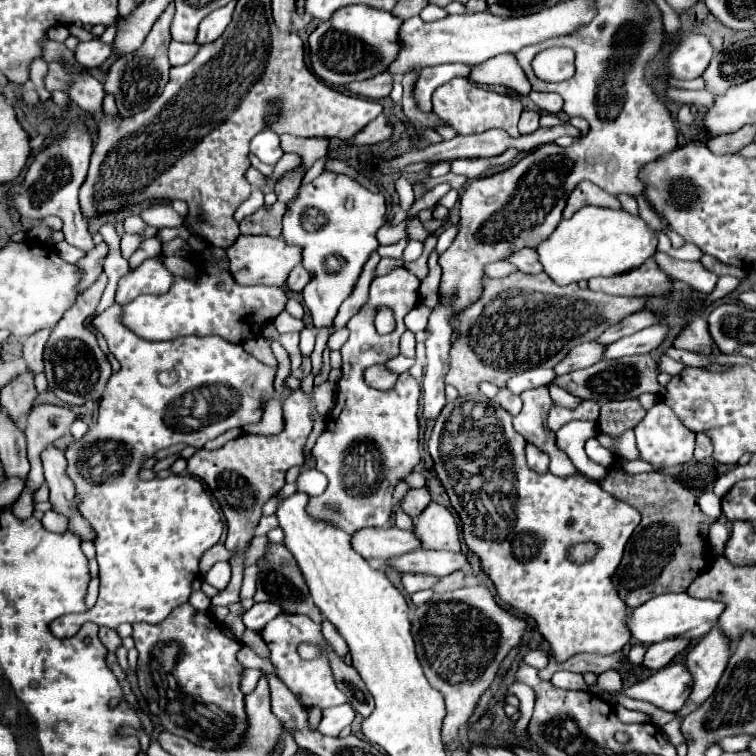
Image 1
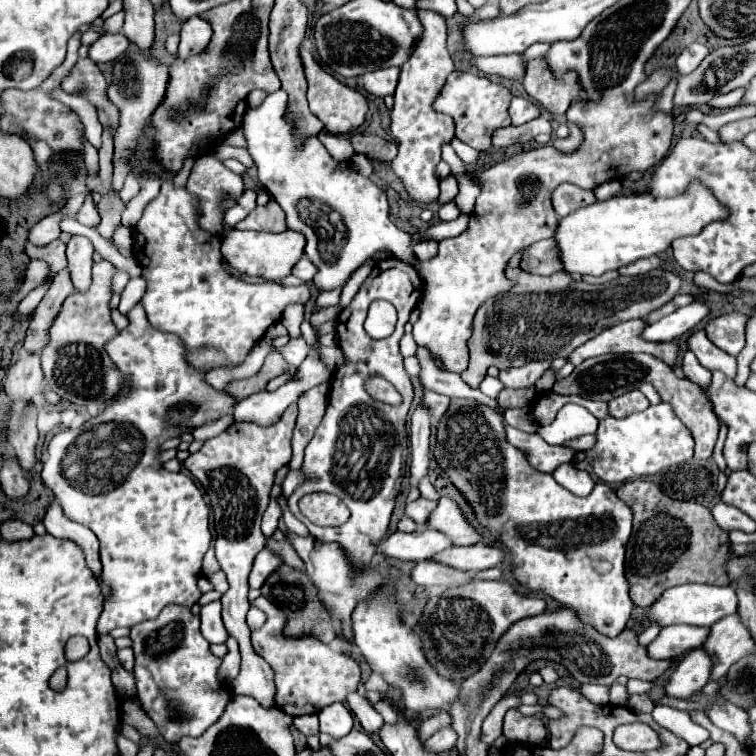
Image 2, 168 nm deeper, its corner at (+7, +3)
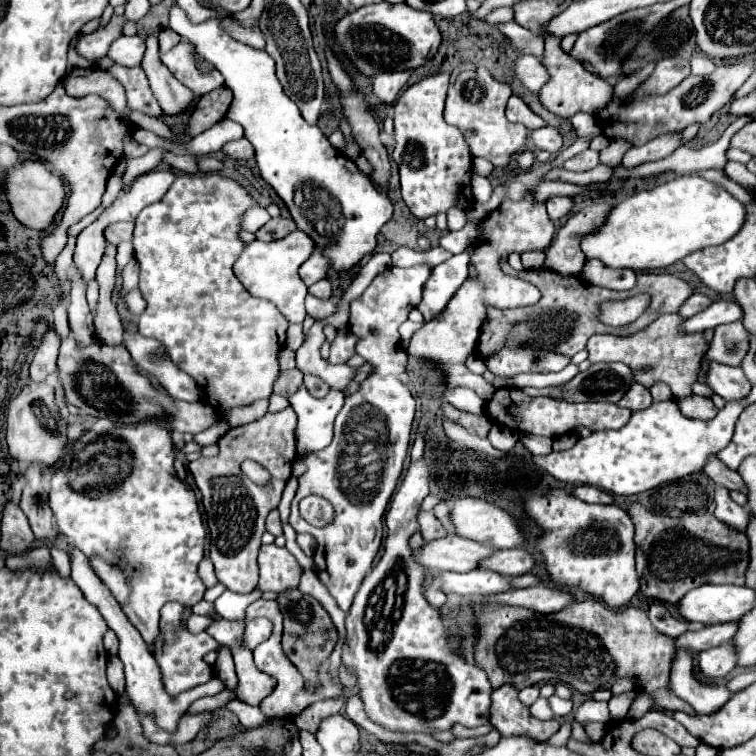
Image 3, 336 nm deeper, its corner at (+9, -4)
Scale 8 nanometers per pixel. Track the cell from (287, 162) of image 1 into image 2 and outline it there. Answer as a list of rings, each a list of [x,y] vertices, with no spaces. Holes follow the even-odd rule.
[[[201,156],[187,180],[187,188],[199,196],[199,226],[204,230],[211,230],[212,234],[221,235],[223,233],[223,214],[222,202],[229,198],[240,198],[243,186],[243,178],[225,168],[224,164],[215,156]]]

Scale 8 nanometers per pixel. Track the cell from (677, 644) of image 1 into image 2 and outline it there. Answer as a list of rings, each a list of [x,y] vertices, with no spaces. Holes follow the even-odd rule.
[[[685,624],[667,626],[649,644],[649,656],[653,656],[653,658],[677,658],[683,652],[699,648],[707,640],[709,632],[711,632],[711,628],[703,628],[703,626],[685,626]]]

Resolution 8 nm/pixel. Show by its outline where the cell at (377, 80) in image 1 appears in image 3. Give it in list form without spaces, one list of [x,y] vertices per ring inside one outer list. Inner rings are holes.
[[[409,71],[403,73],[381,73],[373,77],[373,95],[383,103],[393,103],[399,91],[405,87]]]

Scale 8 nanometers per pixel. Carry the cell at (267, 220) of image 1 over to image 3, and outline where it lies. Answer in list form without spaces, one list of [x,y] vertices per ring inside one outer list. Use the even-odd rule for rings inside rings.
[[[277,217],[277,219],[271,219],[269,223],[265,223],[257,233],[255,237],[261,239],[261,241],[273,241],[273,239],[281,239],[285,235],[289,235],[291,231],[295,231],[295,223],[289,219],[289,217]]]

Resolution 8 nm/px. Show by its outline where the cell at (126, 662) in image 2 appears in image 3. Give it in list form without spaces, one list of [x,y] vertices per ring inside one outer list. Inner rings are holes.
[[[111,657],[107,663],[107,681],[113,687],[117,695],[125,693],[125,675],[123,675],[123,663],[117,657]]]

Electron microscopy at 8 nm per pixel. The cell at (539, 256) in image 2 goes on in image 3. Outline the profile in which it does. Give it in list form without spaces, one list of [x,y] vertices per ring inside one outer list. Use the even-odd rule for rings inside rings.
[[[593,203],[581,209],[579,213],[573,213],[569,221],[555,235],[551,247],[545,251],[547,257],[545,257],[543,269],[551,269],[561,277],[577,277],[585,261],[579,241],[581,237],[585,237],[587,233],[593,233],[603,223],[611,207],[613,205],[609,203]]]

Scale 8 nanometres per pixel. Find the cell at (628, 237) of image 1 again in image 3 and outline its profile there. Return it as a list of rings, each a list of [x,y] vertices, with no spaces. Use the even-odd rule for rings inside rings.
[[[675,177],[653,189],[629,195],[605,217],[597,233],[581,241],[587,259],[599,259],[611,269],[651,271],[671,265],[699,249],[729,241],[743,225],[745,209],[725,189],[701,177]]]

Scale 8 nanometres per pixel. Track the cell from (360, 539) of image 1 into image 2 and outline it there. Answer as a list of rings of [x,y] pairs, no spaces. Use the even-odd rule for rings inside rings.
[[[425,526],[411,534],[405,534],[405,532],[389,534],[377,544],[377,550],[383,552],[385,556],[391,556],[397,560],[427,562],[451,546],[453,544],[449,542],[449,538],[443,532],[439,532],[431,526]]]

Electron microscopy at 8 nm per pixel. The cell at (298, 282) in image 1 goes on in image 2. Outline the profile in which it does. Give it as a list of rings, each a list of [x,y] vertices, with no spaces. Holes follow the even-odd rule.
[[[303,256],[303,258],[293,266],[293,276],[301,278],[301,280],[305,280],[305,282],[311,282],[315,274],[317,274],[317,266],[315,266],[307,256]]]

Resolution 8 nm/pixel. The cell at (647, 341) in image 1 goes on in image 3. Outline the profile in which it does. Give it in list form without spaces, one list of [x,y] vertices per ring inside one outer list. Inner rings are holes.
[[[715,301],[713,305],[709,305],[705,311],[685,319],[679,325],[679,333],[701,333],[705,329],[715,329],[717,325],[723,323],[731,323],[731,321],[739,321],[743,317],[743,309],[739,303],[735,301]]]

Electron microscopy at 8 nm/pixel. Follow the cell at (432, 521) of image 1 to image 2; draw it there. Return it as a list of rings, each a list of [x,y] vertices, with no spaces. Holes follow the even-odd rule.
[[[443,496],[439,500],[437,510],[429,518],[429,524],[433,528],[441,530],[443,534],[447,534],[449,538],[453,538],[455,546],[467,546],[467,544],[483,542],[483,536],[471,528],[469,520],[461,512],[459,504],[455,500],[451,500],[451,498]]]

